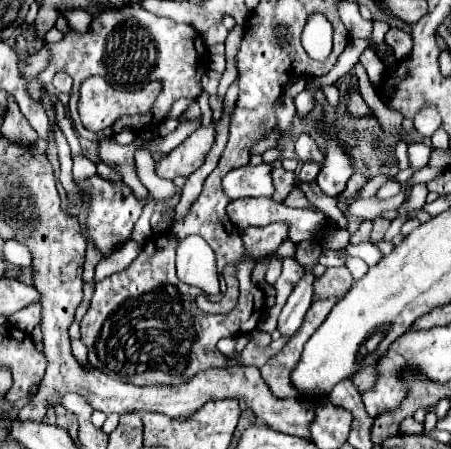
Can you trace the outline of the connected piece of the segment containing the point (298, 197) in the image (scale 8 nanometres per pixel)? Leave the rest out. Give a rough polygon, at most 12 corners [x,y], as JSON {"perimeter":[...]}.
{"perimeter":[[300,188],[284,200],[290,208],[312,208],[308,198]]}

